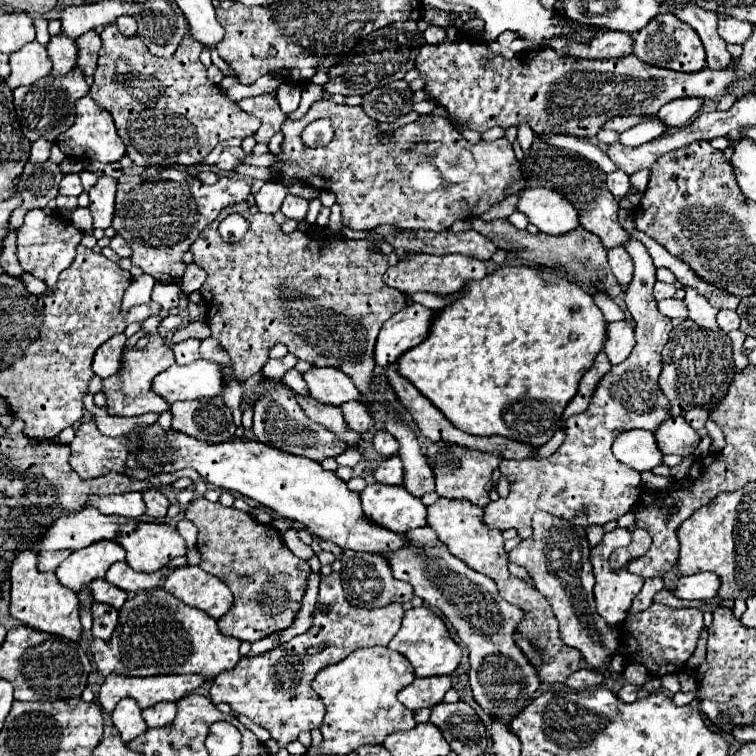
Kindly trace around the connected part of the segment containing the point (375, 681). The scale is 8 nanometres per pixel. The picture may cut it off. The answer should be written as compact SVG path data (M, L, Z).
M386 646L360 648L360 650L352 652L350 656L346 656L344 660L340 660L338 664L324 668L318 674L318 678L312 682L312 688L326 704L326 718L320 728L324 740L318 748L312 748L312 754L350 754L350 752L356 752L364 744L382 744L390 732L414 728L416 726L414 712L404 708L402 702L398 702L398 698L396 698L398 690L408 686L412 680L414 680L414 670L412 670L410 662L402 654L398 654Z

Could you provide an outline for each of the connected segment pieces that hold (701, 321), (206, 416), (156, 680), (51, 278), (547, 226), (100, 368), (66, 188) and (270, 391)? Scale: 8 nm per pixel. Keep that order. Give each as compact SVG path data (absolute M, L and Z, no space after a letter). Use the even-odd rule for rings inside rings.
M686 288L684 302L686 302L686 306L688 306L688 312L690 312L688 318L690 318L690 320L694 320L698 326L702 326L702 328L706 328L706 330L722 332L722 330L718 328L718 324L716 324L716 314L718 314L718 310L712 308L712 304L710 304L704 296L700 296L700 294L696 292L696 288Z
M222 398L176 402L172 404L172 416L174 430L194 436L202 442L218 444L234 438L236 426L232 422L232 412L228 406L224 406Z
M108 674L100 694L98 702L104 712L112 712L116 704L130 696L134 698L140 708L150 708L158 702L176 702L182 696L196 690L206 678L192 675L156 675L146 676L120 676L120 674Z
M32 210L26 214L24 224L16 230L18 236L18 260L24 270L32 276L44 280L52 290L58 274L68 268L76 256L74 248L80 244L82 232L78 232L72 222L60 214L44 214L44 210Z
M524 188L518 210L544 234L568 234L580 228L580 214L564 196L548 188Z
M116 334L110 340L106 340L94 354L92 370L100 378L110 378L110 376L118 374L116 370L120 370L120 366L124 362L124 348L126 348L126 336L124 334Z
M64 174L58 192L64 196L78 196L82 192L82 184L80 184L78 174Z
M266 378L266 380L260 384L262 392L252 408L254 410L252 432L262 444L278 448L282 452L306 456L316 462L320 462L326 456L336 456L348 448L348 446L344 446L344 442L336 442L336 438L332 438L332 434L328 434L328 430L324 430L324 426L318 426L304 414L304 410L296 402L296 394L292 388L284 386L284 382L274 384L274 382L270 382L270 378Z

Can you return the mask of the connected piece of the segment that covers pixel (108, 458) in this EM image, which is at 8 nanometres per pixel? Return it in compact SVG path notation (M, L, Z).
M82 422L70 444L70 468L78 476L100 476L108 472L126 472L128 460L126 436L110 438L100 434L94 422Z

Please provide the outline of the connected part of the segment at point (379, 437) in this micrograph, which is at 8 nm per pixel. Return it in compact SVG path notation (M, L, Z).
M378 430L378 432L374 434L372 444L374 444L374 450L376 450L378 454L382 454L382 456L394 456L394 454L398 452L398 442L396 442L396 438L394 438L390 432L386 432L386 430Z

